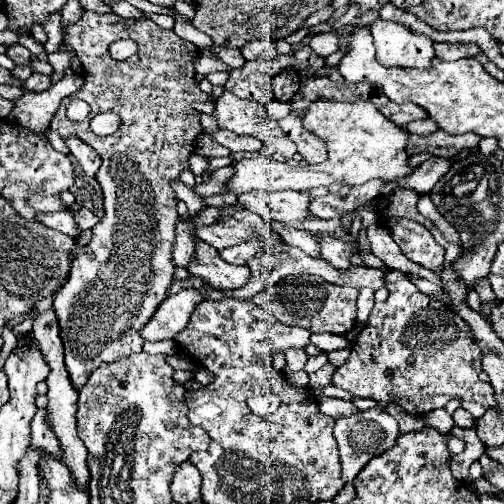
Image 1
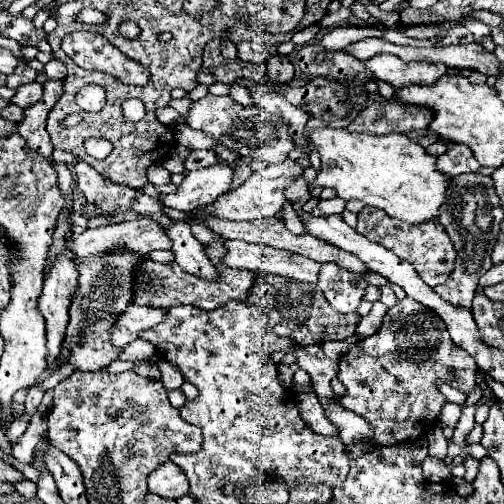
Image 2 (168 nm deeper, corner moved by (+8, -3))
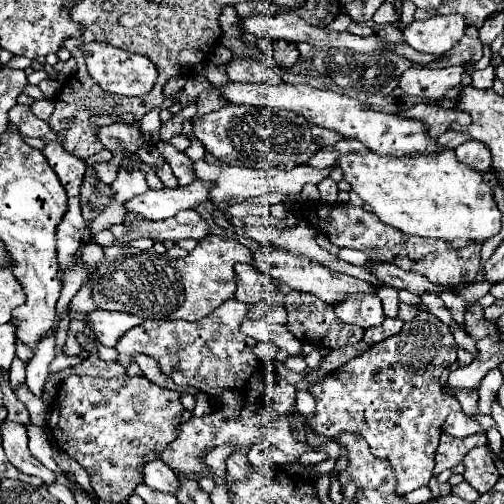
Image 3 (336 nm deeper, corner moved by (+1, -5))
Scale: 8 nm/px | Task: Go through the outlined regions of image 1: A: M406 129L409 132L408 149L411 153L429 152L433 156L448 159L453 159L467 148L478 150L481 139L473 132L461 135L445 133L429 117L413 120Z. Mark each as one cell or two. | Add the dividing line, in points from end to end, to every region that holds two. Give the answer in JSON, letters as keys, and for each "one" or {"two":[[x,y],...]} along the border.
{"A":{"two":[[439,129],[425,135],[409,133]]}}

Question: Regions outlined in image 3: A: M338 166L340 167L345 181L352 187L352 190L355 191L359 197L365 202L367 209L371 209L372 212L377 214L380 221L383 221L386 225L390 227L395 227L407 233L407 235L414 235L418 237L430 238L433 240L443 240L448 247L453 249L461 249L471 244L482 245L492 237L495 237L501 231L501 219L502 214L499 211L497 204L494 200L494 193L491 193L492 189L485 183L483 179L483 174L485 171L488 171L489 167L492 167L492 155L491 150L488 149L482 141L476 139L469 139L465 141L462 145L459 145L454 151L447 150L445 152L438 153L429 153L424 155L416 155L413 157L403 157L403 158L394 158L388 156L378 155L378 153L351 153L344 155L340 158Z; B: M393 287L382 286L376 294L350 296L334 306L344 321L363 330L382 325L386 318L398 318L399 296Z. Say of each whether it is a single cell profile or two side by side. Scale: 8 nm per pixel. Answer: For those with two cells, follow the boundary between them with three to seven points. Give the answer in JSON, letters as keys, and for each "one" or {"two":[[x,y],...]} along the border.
{"A":{"two":[[454,151],[455,156],[461,162],[470,165],[481,174]]},"B":{"two":[[375,295],[381,301],[382,311],[386,317]]}}

